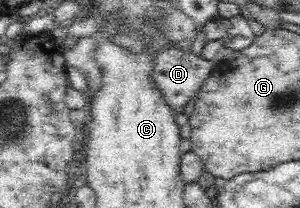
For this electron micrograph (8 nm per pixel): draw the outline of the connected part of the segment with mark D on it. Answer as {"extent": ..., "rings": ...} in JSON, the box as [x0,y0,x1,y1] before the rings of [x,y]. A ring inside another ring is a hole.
{"extent":[151,45,215,113],"rings":[[[168,45],[168,47],[160,49],[158,55],[154,57],[155,69],[151,81],[157,89],[160,89],[164,100],[170,105],[173,113],[180,113],[209,79],[215,65],[214,60],[207,60],[202,56],[196,56],[191,51],[183,51],[175,45]]]}

